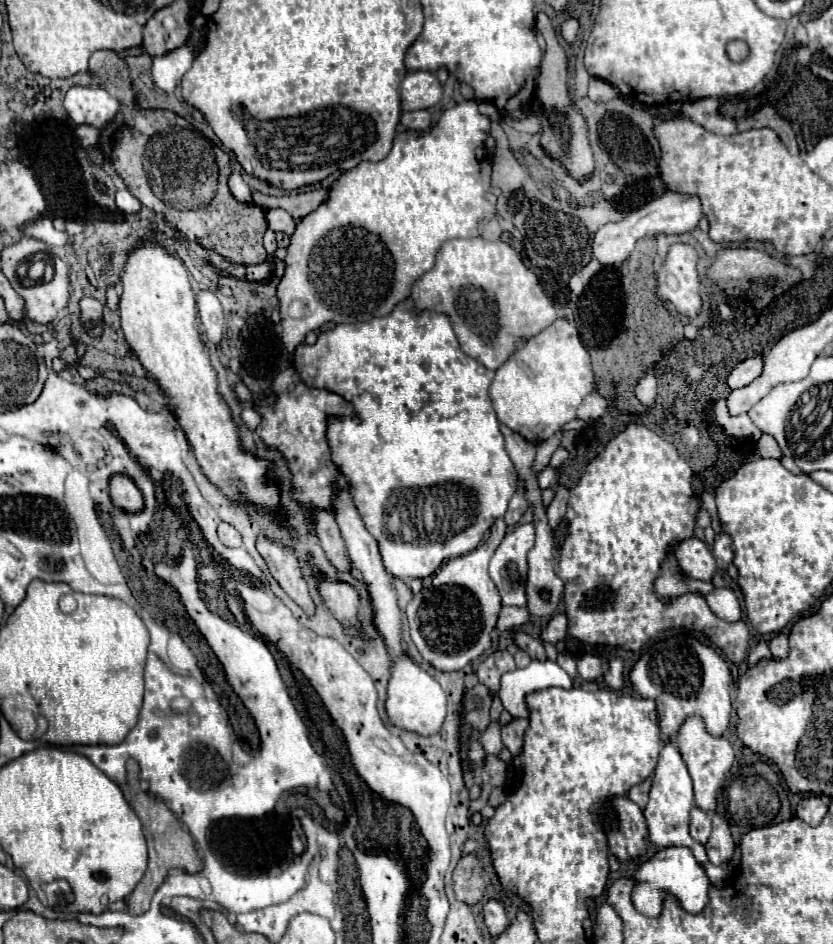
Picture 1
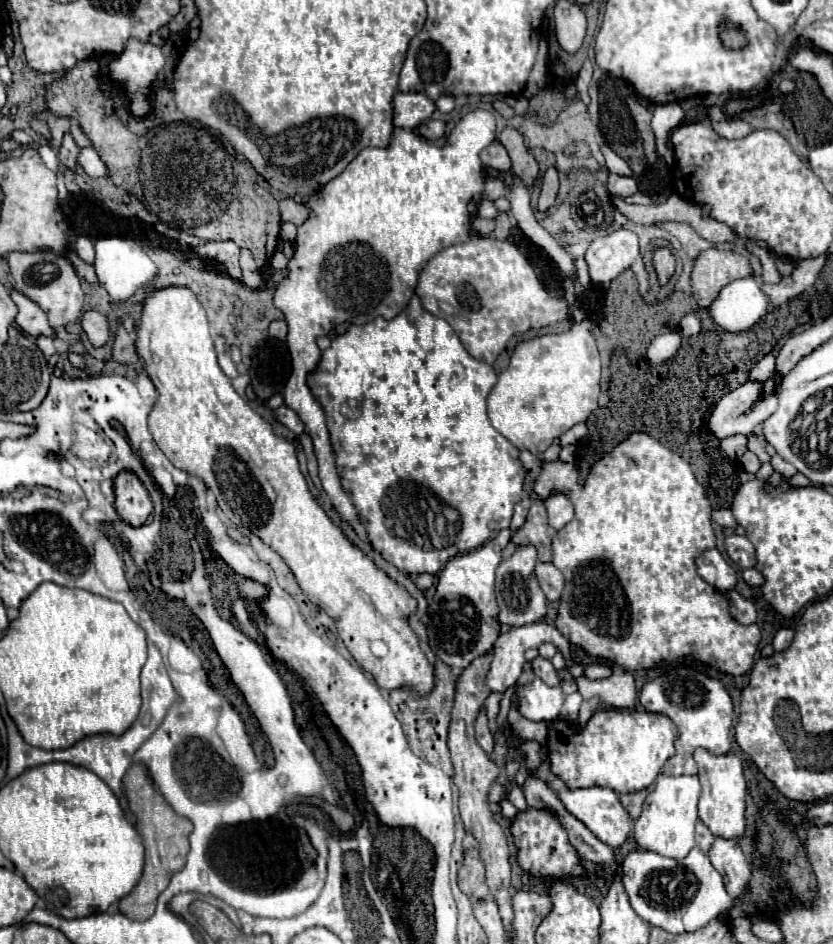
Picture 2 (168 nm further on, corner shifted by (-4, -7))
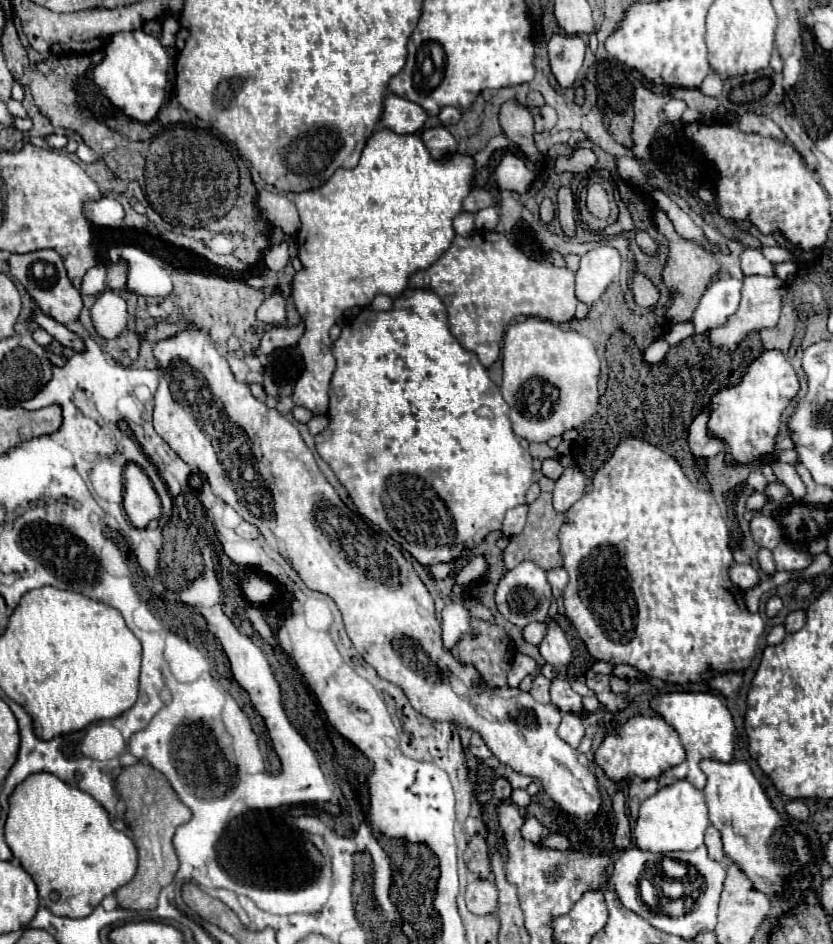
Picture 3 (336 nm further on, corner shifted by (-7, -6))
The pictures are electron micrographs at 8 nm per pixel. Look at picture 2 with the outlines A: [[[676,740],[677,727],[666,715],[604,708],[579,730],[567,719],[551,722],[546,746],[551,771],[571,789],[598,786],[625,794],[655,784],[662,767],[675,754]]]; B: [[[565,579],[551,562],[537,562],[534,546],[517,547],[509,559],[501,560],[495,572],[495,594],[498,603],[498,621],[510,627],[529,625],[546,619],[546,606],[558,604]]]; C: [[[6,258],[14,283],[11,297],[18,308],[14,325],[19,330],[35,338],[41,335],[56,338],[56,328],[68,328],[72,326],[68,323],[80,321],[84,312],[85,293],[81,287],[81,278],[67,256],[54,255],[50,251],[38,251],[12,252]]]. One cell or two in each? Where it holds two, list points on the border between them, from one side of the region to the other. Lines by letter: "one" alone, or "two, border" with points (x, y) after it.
A: one
B: two, border (536, 561), (534, 576), (549, 603)
C: two, border (14, 289), (25, 294), (43, 311), (48, 323), (54, 330)

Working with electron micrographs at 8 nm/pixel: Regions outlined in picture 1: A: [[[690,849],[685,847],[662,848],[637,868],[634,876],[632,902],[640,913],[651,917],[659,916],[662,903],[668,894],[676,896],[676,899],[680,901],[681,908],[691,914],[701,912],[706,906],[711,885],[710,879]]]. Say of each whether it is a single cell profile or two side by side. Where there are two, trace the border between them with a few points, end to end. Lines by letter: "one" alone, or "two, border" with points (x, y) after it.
A: one

